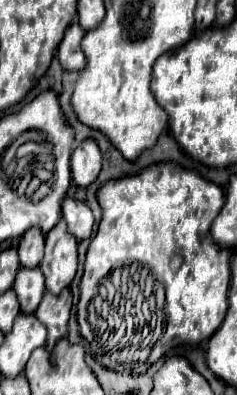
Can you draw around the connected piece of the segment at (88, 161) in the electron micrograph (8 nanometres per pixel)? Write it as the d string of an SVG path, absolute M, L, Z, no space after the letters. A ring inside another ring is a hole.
M82 141L72 153L72 183L78 189L90 187L102 169L100 149L94 141Z

